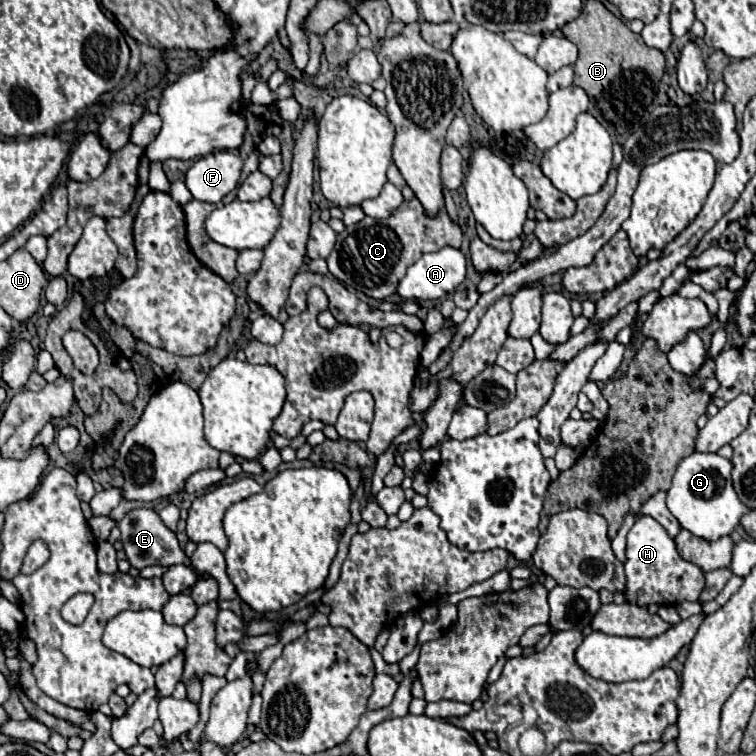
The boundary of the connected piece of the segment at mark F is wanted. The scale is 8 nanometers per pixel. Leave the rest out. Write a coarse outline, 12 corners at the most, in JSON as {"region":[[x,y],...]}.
{"region":[[231,151],[199,157],[185,185],[193,199],[219,203],[241,177]]}

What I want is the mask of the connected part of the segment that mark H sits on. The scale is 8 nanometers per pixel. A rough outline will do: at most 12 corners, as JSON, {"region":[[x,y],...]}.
{"region":[[641,515],[627,533],[625,599],[699,601],[705,575]]}

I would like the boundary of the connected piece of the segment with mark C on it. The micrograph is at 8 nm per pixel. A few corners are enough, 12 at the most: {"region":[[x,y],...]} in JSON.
{"region":[[419,199],[345,227],[327,257],[341,283],[383,301],[423,253],[459,249],[445,209]]}

